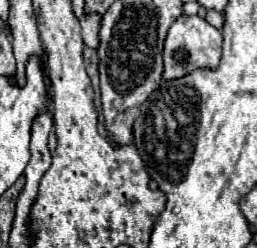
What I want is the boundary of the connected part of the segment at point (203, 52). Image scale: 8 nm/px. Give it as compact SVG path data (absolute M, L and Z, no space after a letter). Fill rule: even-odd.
M179 16L173 26L167 32L165 38L165 52L163 52L163 60L165 60L165 72L163 78L165 80L175 80L181 78L185 74L191 74L197 68L215 68L219 64L221 58L221 32L217 28L213 28L211 24L207 24L205 18L201 16Z

